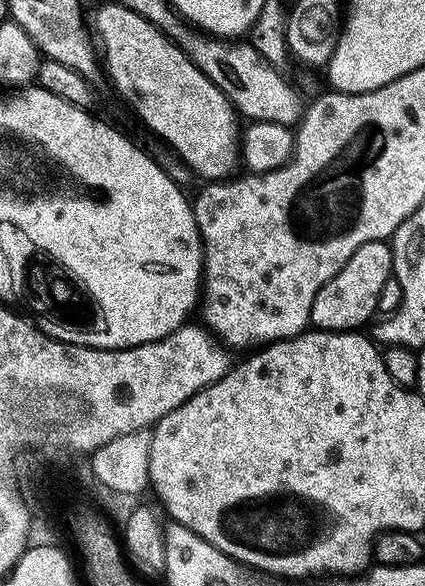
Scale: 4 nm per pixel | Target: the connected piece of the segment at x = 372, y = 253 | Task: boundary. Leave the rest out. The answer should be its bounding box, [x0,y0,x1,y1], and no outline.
[311,241,393,333]

